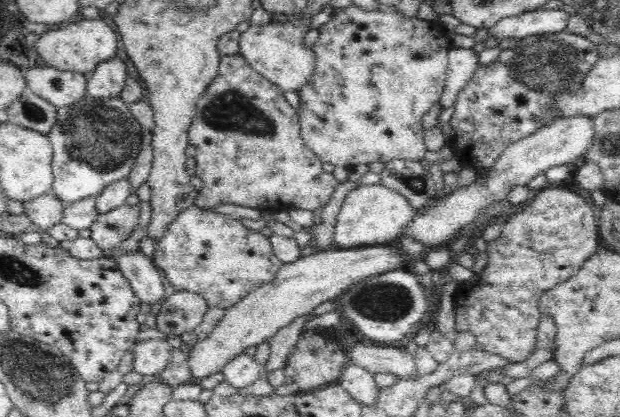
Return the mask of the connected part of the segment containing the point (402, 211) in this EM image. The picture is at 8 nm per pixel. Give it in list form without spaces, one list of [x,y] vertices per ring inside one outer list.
[[[383,184],[358,185],[347,193],[345,201],[337,214],[335,224],[335,248],[358,248],[376,244],[394,243],[403,229],[414,221],[418,211],[411,207],[403,194]]]

